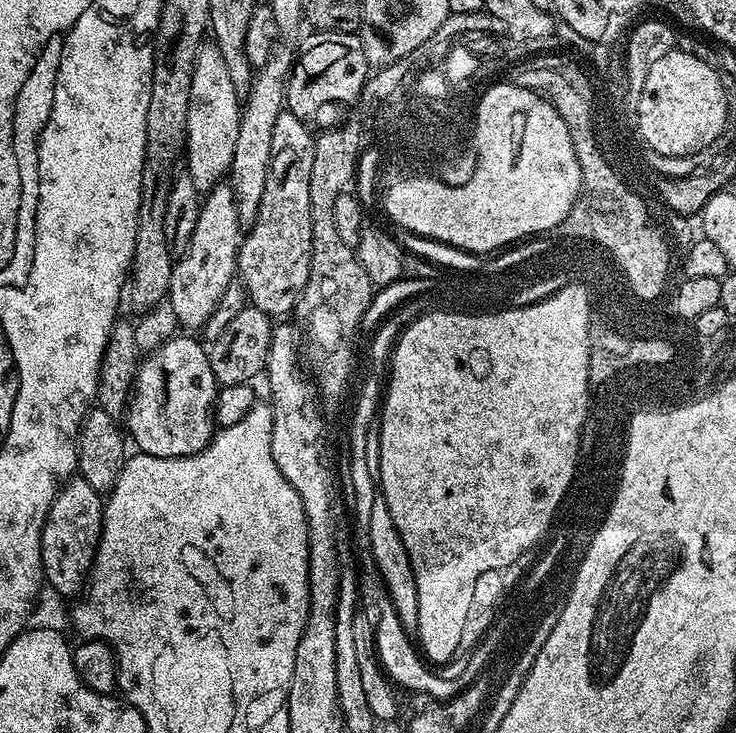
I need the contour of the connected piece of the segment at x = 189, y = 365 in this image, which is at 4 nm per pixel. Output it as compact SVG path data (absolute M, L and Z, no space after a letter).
M177 334L139 361L126 409L126 432L143 455L193 456L212 441L218 385L208 361L208 348L192 336Z

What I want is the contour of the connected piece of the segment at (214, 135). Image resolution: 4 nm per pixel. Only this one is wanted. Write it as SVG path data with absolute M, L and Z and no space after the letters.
M201 42L194 58L194 72L190 78L190 102L186 114L186 174L196 191L207 194L229 175L234 146L238 143L238 126L242 107L234 84L230 82L230 70L222 59L222 50L214 42Z

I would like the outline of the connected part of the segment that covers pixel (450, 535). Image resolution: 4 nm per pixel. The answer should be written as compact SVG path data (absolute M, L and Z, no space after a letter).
M568 284L566 287L558 290L552 296L545 296L534 304L528 304L521 308L510 308L504 311L498 311L492 314L485 314L482 318L469 318L469 316L444 316L440 310L428 310L423 315L417 317L408 325L399 335L390 357L390 371L386 376L386 391L382 397L382 407L378 412L378 423L381 436L381 460L380 471L378 473L378 492L384 496L386 506L389 507L390 515L397 526L398 534L401 535L402 543L406 546L406 552L409 555L410 562L413 564L414 578L417 579L418 590L418 626L415 635L418 637L418 648L426 657L432 652L430 658L435 660L444 660L448 657L448 652L456 650L460 652L459 642L462 639L462 630L466 628L467 611L470 610L472 595L474 594L475 583L479 575L486 575L488 570L495 568L507 568L515 563L517 559L525 554L531 553L532 547L539 545L543 538L544 531L547 529L548 516L551 516L551 507L555 500L560 500L560 491L564 484L568 484L568 475L577 474L576 463L574 462L573 452L576 445L578 430L578 418L581 410L584 409L584 348L576 346L576 334L584 328L584 292L578 290L578 284Z

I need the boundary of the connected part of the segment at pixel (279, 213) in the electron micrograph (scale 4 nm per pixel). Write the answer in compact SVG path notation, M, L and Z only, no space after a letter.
M287 110L278 114L278 122L274 122L274 138L270 138L270 166L266 174L266 186L262 190L262 202L258 206L256 221L247 229L246 235L240 241L240 250L236 254L236 271L239 283L242 285L251 307L262 310L267 316L273 318L284 318L288 311L297 307L302 290L308 281L310 274L310 258L312 257L312 211L310 210L310 170L314 166L314 150L316 141L314 132L308 129L309 125L305 121L298 119L293 112Z

